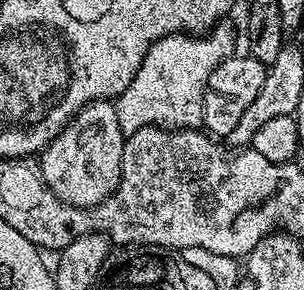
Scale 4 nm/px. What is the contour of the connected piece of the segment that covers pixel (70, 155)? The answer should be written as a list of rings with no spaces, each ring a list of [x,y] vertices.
[[[100,105],[97,119],[85,127],[65,126],[64,130],[48,144],[43,152],[44,181],[66,207],[93,208],[112,196],[120,185],[122,149],[126,134],[119,125],[119,117],[108,105]]]

